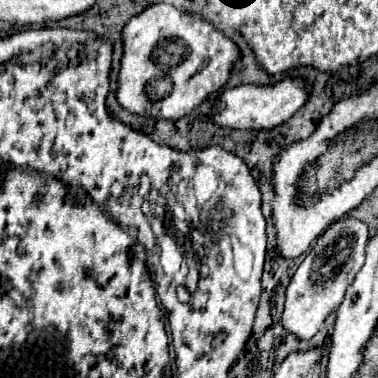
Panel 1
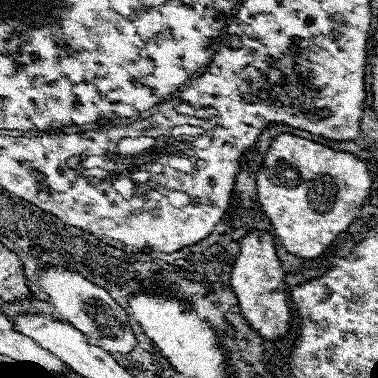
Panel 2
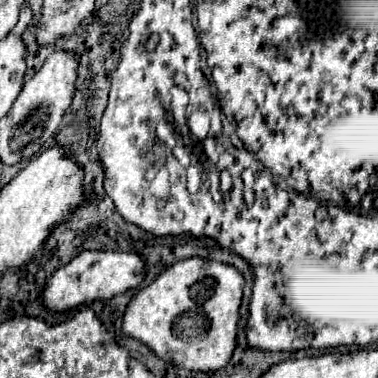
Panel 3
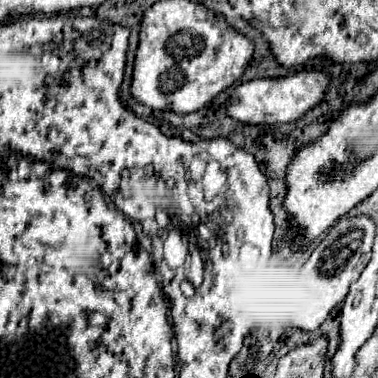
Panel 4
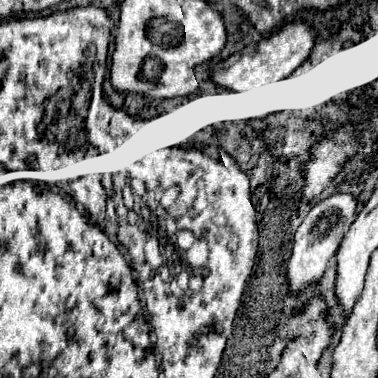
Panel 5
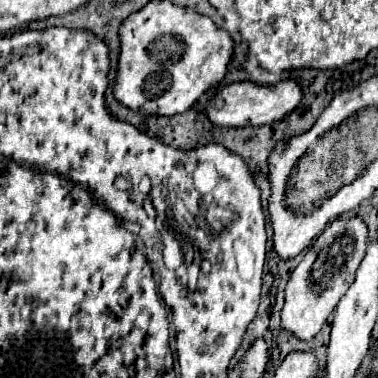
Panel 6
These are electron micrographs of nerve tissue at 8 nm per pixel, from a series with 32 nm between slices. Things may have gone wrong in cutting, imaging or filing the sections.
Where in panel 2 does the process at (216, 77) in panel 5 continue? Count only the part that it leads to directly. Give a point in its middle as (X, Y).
(256, 277)

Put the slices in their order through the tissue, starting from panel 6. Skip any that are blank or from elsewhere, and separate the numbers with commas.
6, 1, 4, 3, 2, 5

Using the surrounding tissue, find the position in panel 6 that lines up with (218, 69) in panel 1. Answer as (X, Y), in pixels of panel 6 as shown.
(218, 67)

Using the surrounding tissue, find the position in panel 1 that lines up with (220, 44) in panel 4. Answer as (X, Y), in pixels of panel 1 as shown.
(208, 51)

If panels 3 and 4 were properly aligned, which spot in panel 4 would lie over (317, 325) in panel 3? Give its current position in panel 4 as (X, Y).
(60, 42)

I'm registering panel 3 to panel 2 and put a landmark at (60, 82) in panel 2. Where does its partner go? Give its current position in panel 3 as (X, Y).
(252, 47)

